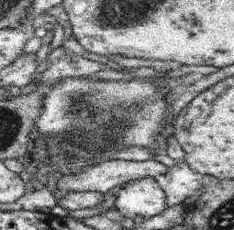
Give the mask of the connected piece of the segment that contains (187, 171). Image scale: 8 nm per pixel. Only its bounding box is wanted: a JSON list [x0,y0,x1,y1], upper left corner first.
[152,160,205,206]

